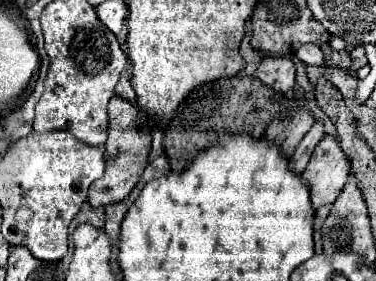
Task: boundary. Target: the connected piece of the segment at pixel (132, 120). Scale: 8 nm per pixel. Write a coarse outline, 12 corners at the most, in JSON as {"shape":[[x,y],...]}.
{"shape":[[113,96],[105,142],[105,174],[89,204],[121,202],[149,164],[145,118]]}

